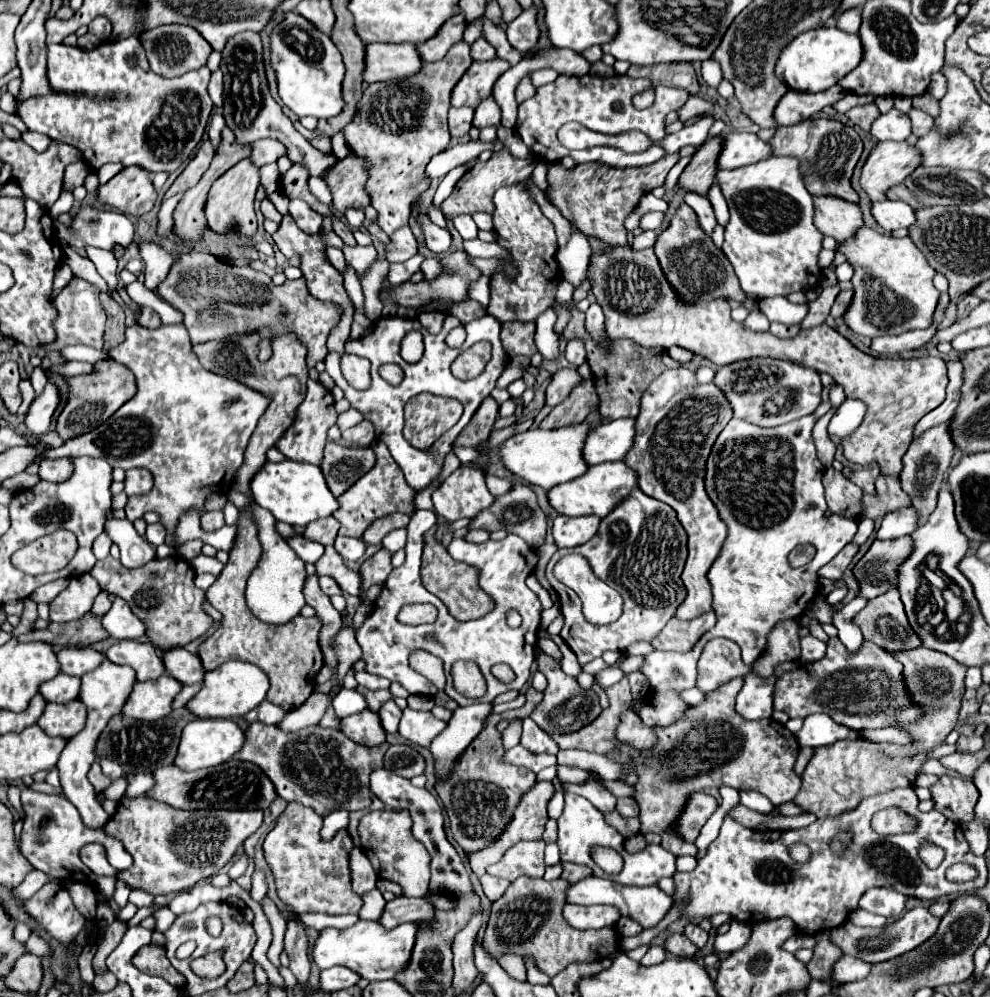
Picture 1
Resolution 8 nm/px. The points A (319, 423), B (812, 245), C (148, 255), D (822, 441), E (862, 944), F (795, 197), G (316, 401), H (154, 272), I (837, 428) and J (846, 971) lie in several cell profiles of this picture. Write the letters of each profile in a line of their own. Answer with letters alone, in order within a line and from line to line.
A G
B F
C H
D
E
I
J

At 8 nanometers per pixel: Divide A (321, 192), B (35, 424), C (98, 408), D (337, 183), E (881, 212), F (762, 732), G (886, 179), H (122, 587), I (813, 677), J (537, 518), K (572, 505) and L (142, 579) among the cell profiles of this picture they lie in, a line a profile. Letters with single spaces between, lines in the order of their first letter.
A
B
C
D
E
F
G
H L
I
J
K

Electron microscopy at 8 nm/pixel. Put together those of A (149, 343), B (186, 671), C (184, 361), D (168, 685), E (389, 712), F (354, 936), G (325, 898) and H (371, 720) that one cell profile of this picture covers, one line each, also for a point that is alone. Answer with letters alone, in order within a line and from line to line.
A C
B
D
E
F
G
H

